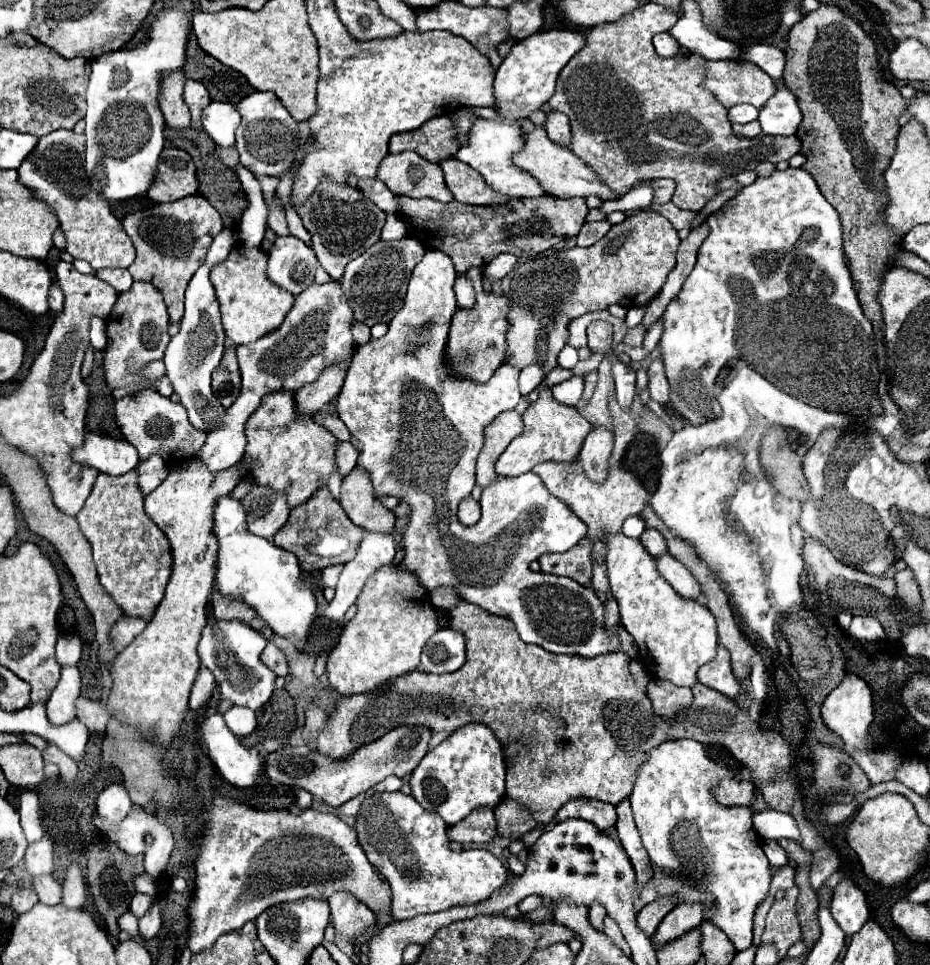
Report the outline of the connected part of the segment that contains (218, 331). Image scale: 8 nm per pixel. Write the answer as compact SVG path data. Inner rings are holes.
M223 228L221 234L213 240L207 260L203 266L195 272L195 276L189 280L187 292L185 292L185 314L181 320L181 330L177 336L171 338L167 350L165 350L165 366L167 366L167 378L173 384L173 390L181 396L181 404L187 408L189 422L193 428L203 432L213 432L219 426L223 426L225 420L225 408L211 392L211 374L217 368L221 356L223 356L223 342L225 332L221 326L221 314L219 314L219 302L215 298L213 284L209 282L209 270L237 244L237 234L231 228ZM223 246L229 246L229 250L223 252Z

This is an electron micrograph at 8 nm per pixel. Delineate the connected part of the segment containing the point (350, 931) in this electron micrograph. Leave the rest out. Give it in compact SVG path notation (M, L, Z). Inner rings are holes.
M335 892L329 898L331 906L331 922L335 930L349 938L351 942L369 926L375 926L377 916L373 910L369 910L361 900L357 900L349 892Z

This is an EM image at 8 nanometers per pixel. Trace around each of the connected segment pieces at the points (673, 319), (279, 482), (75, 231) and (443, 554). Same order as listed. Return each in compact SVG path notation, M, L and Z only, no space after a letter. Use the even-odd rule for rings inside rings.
M787 168L783 172L775 170L769 178L757 178L751 186L743 188L735 198L731 198L727 204L723 204L721 210L711 214L707 218L707 226L711 228L711 234L703 240L703 244L697 252L697 264L695 264L693 272L689 274L689 278L685 280L679 296L675 300L671 300L671 304L665 310L665 330L663 330L659 344L661 344L661 358L665 362L665 374L669 380L669 406L695 426L717 418L721 414L721 406L713 394L715 378L717 378L719 370L731 358L743 358L745 362L751 362L749 366L755 372L765 376L771 384L775 384L783 392L799 398L801 402L807 402L817 408L833 410L833 412L845 412L845 414L863 414L863 412L881 414L883 408L881 408L881 400L879 400L879 368L877 368L873 328L859 306L849 268L845 264L843 228L841 228L839 214L823 198L823 194L819 192L811 174L805 172L803 168Z
M267 394L261 400L261 406L249 416L245 436L245 456L251 460L247 478L257 480L261 486L285 490L291 508L305 502L317 488L325 486L331 470L335 468L337 438L323 426L315 424L311 416L297 414L293 394Z
M55 130L47 136L43 136L39 140L39 144L35 146L35 150L25 158L25 162L17 168L19 172L19 182L29 188L33 192L33 196L41 202L47 204L49 210L53 210L53 214L57 216L60 229L63 230L65 238L67 238L67 252L73 258L83 258L87 260L93 270L99 268L127 268L133 262L133 242L127 234L123 234L123 228L119 224L119 220L111 211L109 202L103 194L95 192L89 186L89 178L85 174L85 136L75 134L73 130Z
M427 250L423 260L415 266L413 270L413 276L411 276L411 282L409 282L409 290L407 290L407 298L405 298L405 304L403 308L395 314L395 318L389 322L389 332L379 338L379 340L371 340L363 346L357 348L355 356L353 356L353 362L351 362L351 368L345 376L345 382L343 382L343 388L337 396L337 416L345 422L345 426L349 428L349 432L363 444L361 448L361 454L359 454L359 460L357 464L361 464L361 468L365 468L371 476L371 482L373 482L373 488L375 488L375 494L381 498L381 496L397 496L399 500L407 502L411 506L411 516L409 516L409 526L407 526L407 532L403 536L403 546L405 546L405 558L403 558L403 564L417 574L419 582L425 586L425 590L435 590L437 586L453 586L457 588L457 592L461 594L463 600L471 602L471 604L477 604L479 608L483 608L485 612L489 614L495 614L495 616L505 616L505 618L511 618L517 626L517 632L519 636L527 642L527 644L537 644L553 654L573 654L573 656L581 656L581 658L593 658L593 656L599 656L599 654L605 654L605 652L619 652L621 650L621 642L617 636L609 636L605 630L605 606L603 602L597 598L597 594L589 588L589 586L581 586L579 582L575 580L569 580L569 578L563 578L563 576L551 576L551 574L543 574L543 572L531 572L529 566L525 566L525 558L519 558L519 556L531 556L531 562L537 560L541 554L545 552L553 552L553 550L559 550L557 544L567 544L567 548L573 548L581 538L585 538L587 534L587 526L581 522L581 518L577 518L577 514L573 514L573 510L569 510L569 506L565 506L565 502L561 502L557 496L549 494L549 490L545 490L545 484L541 482L541 478L537 478L535 472L525 472L521 476L497 476L497 480L493 484L489 484L483 494L481 494L481 520L477 524L473 524L471 528L465 526L457 520L457 504L461 498L469 496L471 494L473 486L475 486L475 470L477 461L477 450L481 450L481 444L483 444L483 428L495 418L499 416L501 412L505 410L513 410L521 398L521 392L519 392L519 370L517 368L511 368L509 364L503 364L501 368L495 370L495 374L491 376L489 382L485 384L473 384L469 380L457 380L453 378L445 366L443 366L443 346L445 346L445 338L447 338L447 332L449 332L449 322L451 322L451 316L453 312L457 310L457 302L455 302L455 294L453 294L453 282L457 278L457 272L453 268L453 262L447 254L439 252L439 250ZM447 462L453 462L453 466L449 468L447 472ZM517 564L517 574L515 572L507 572L511 570L509 566L515 566Z

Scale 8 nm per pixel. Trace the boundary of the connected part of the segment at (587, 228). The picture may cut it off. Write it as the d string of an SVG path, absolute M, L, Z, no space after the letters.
M607 220L583 224L581 232L577 234L577 246L591 246L591 244L595 244L599 238L603 238L609 232L609 228L611 228L611 224Z

